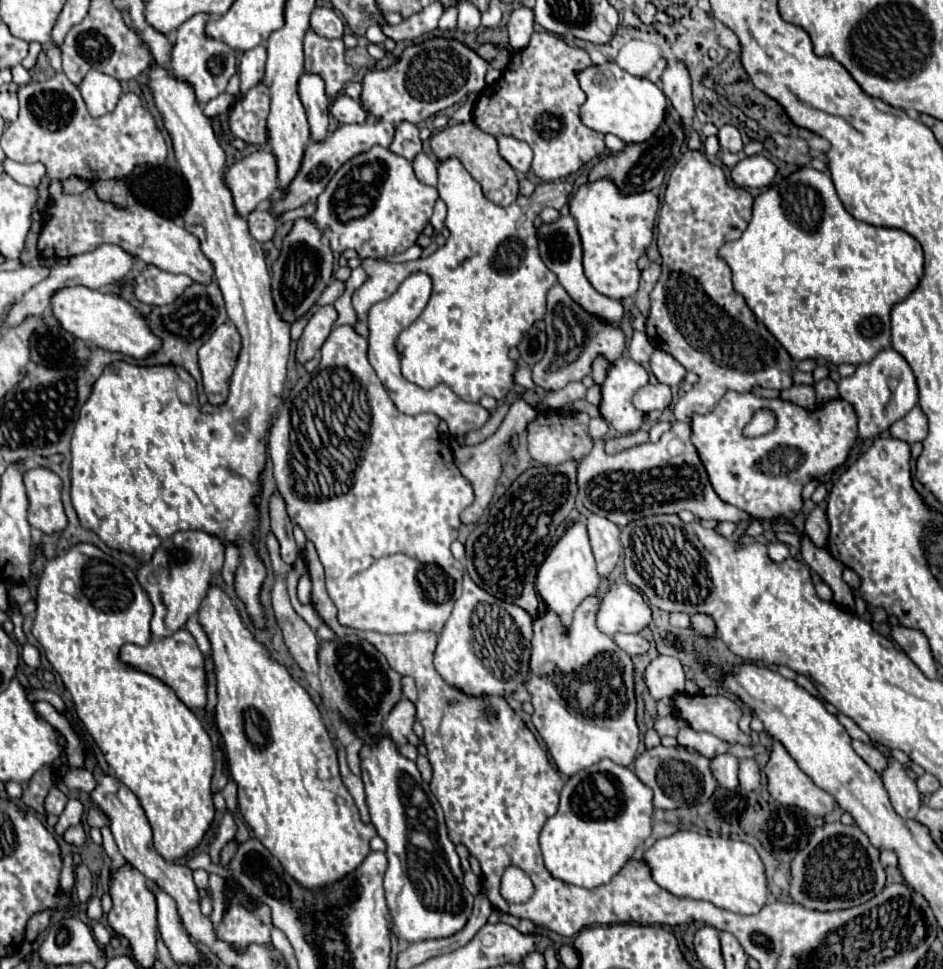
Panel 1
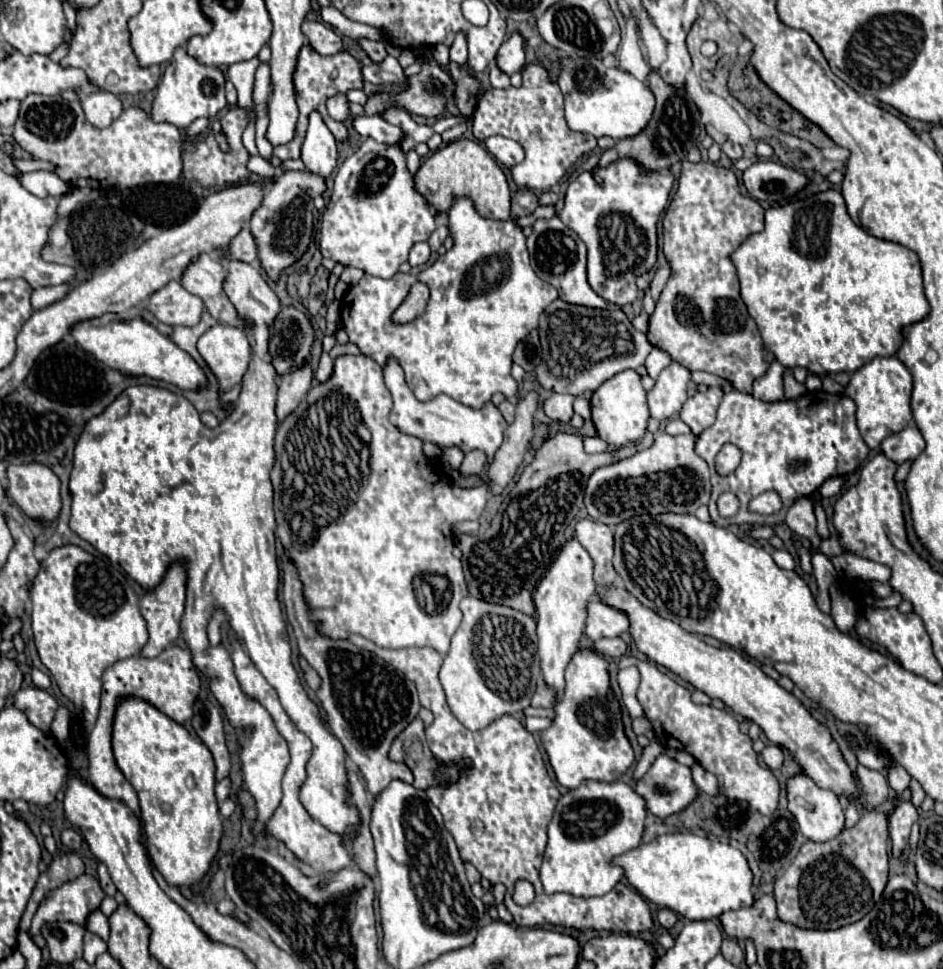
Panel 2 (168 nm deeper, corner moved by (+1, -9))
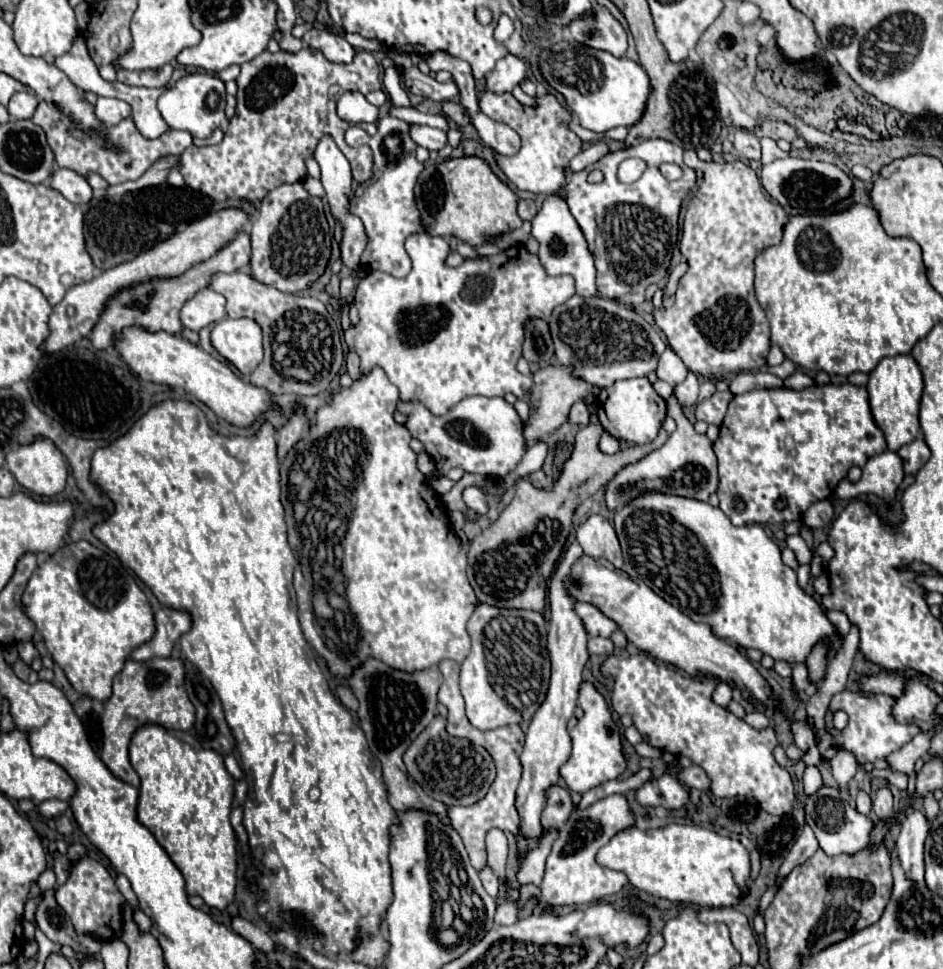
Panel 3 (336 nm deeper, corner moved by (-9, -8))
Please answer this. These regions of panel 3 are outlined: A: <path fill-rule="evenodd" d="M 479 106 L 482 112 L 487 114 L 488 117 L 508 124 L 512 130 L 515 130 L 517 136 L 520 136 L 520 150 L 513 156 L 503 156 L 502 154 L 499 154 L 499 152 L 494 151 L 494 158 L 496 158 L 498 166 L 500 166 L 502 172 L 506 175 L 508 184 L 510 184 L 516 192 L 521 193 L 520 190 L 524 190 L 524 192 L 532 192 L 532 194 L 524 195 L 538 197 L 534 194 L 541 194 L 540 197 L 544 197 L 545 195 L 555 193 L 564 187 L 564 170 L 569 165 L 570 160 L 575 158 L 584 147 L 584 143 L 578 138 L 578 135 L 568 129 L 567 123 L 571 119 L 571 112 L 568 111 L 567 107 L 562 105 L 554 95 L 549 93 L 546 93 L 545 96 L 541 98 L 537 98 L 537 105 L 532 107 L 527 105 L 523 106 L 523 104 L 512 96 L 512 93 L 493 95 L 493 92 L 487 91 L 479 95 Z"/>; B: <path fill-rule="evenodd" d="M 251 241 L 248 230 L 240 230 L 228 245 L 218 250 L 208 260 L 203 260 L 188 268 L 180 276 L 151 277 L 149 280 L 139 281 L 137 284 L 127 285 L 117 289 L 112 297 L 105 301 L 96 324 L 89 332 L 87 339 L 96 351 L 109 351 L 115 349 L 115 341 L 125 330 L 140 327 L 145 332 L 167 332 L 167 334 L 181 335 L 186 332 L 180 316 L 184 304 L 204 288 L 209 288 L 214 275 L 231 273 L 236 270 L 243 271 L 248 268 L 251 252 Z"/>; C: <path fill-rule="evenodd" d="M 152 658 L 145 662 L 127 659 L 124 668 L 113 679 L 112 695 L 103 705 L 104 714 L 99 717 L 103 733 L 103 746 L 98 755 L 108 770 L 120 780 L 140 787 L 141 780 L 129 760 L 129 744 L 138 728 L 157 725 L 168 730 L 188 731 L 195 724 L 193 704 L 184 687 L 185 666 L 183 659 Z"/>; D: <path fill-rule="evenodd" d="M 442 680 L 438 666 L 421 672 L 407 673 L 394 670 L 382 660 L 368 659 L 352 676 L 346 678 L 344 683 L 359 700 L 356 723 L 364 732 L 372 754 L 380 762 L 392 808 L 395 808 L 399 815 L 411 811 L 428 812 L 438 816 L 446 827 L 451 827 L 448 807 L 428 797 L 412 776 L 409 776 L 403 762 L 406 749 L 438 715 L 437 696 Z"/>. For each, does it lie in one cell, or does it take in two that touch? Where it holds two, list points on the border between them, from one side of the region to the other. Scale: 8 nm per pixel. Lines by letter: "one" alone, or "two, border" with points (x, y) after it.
A: one
B: one
C: one
D: one

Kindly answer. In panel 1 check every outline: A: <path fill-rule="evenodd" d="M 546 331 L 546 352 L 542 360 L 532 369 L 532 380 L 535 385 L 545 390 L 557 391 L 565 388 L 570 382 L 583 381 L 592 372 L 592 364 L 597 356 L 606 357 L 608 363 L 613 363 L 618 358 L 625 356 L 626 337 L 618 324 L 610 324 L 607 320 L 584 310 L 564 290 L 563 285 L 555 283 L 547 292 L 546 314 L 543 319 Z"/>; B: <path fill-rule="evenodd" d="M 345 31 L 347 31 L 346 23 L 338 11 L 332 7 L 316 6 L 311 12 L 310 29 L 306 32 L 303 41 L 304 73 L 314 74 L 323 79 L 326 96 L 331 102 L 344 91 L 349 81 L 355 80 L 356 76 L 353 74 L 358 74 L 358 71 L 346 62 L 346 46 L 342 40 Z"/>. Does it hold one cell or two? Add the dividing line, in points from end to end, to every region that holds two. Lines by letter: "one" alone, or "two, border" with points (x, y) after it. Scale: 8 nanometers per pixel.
A: one
B: two, border (309, 29), (323, 37), (341, 39)

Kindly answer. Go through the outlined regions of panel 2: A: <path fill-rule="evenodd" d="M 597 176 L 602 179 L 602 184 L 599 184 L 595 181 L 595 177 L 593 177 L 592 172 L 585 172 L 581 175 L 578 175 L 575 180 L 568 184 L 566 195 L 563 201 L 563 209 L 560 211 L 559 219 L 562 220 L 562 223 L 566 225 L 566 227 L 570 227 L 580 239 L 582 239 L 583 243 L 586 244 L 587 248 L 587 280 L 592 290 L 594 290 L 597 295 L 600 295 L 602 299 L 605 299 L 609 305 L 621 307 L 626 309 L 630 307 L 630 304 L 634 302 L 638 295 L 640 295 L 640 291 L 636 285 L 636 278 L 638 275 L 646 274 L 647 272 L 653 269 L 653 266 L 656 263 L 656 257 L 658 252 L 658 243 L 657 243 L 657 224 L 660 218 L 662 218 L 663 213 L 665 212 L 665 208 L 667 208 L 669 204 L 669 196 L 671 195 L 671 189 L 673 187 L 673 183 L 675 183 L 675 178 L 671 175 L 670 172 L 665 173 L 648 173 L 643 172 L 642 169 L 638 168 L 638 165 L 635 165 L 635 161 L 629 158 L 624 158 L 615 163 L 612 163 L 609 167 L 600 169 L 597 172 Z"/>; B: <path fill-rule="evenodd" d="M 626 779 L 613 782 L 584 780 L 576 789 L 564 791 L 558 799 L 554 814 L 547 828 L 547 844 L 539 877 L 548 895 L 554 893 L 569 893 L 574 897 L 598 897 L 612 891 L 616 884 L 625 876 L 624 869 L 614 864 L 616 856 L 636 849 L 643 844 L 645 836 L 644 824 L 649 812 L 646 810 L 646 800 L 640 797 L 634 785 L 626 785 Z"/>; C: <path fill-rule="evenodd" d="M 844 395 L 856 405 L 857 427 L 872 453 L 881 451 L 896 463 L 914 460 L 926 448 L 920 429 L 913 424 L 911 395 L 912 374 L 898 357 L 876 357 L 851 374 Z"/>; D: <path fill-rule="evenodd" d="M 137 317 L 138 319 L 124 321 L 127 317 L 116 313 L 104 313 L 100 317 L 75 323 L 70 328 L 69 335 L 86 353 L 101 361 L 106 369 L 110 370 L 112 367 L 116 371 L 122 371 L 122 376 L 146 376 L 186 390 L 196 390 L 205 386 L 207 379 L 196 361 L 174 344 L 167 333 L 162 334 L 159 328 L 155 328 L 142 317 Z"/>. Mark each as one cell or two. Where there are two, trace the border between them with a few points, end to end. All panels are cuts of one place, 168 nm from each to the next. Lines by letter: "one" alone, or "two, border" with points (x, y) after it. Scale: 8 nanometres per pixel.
A: one
B: one
C: two, border (912, 424), (906, 425), (892, 433), (880, 445), (880, 450)
D: one

